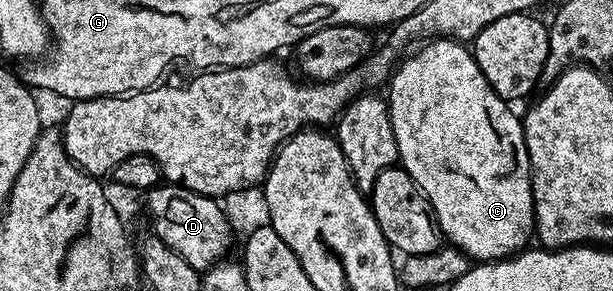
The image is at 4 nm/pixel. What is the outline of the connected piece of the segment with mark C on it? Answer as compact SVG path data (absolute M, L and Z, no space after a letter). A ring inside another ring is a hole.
M440 36L426 42L418 54L394 69L387 83L400 165L429 197L441 233L452 245L481 262L508 258L530 245L535 230L533 183L522 119L516 118L514 107L487 84L468 45Z

